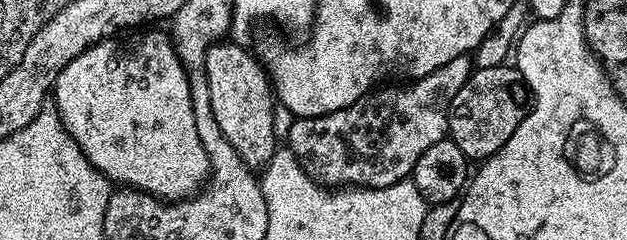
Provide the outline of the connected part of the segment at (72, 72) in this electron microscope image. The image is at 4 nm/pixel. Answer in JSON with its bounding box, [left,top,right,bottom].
[53,27,211,203]

